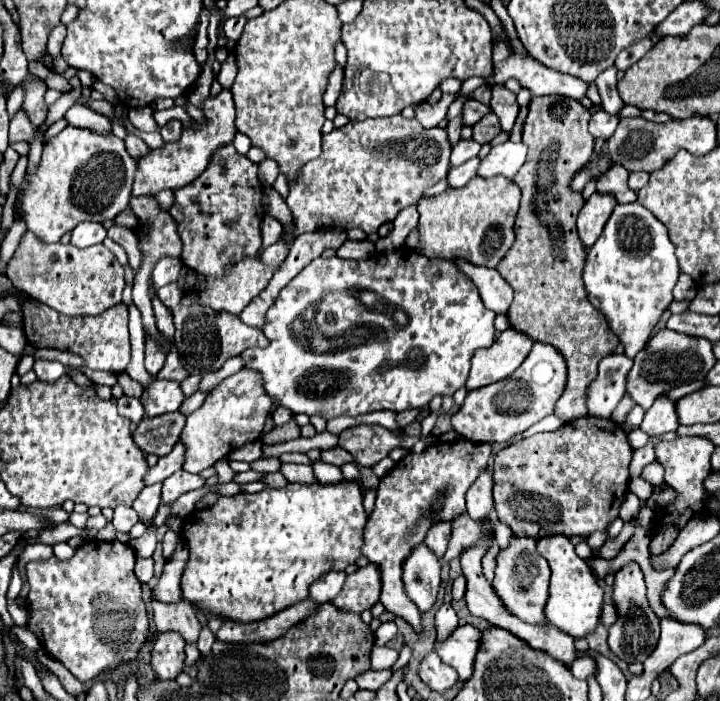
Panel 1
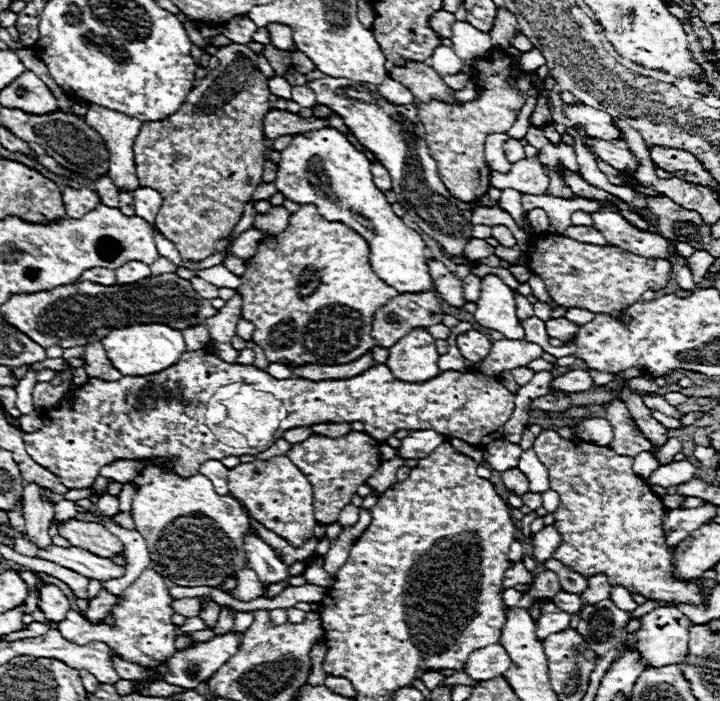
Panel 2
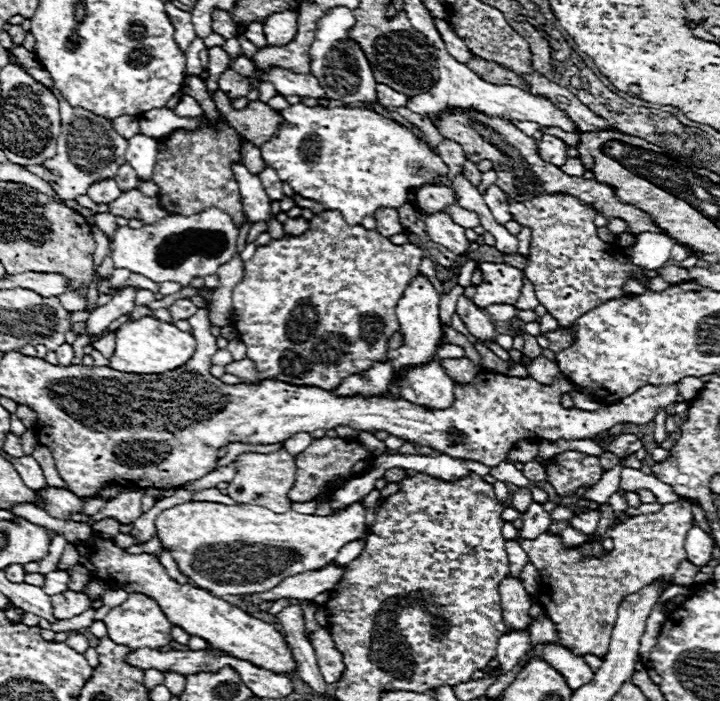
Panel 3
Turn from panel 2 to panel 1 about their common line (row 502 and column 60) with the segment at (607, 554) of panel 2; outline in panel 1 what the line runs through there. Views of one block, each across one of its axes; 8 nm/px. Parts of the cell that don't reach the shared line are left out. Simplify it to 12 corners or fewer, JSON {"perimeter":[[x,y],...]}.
{"perimeter":[[134,550],[26,564],[28,628],[80,682],[134,660]]}

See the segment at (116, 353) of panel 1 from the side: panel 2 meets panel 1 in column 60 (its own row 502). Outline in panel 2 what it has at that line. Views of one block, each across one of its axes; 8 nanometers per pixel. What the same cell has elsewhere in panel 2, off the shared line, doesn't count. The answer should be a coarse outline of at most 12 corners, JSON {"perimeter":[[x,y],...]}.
{"perimeter":[[364,432],[312,434],[286,454],[314,488],[318,524],[334,524],[378,470]]}

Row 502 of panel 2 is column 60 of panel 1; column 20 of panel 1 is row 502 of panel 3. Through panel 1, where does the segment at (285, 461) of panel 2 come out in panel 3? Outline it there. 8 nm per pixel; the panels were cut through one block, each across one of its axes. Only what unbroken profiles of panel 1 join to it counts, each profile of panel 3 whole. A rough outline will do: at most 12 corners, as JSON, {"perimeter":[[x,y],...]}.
{"perimeter":[[244,452],[232,500],[290,510],[294,456]]}

